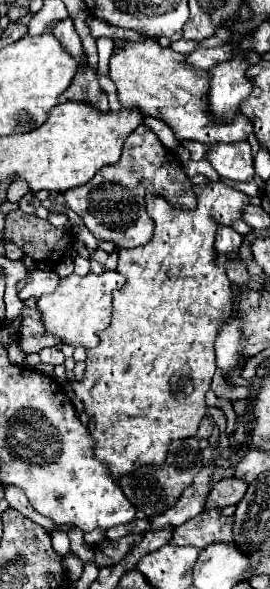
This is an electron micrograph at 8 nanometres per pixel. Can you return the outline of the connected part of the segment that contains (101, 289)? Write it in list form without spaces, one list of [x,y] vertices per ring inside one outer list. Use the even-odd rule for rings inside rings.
[[[105,271],[101,275],[89,273],[85,277],[73,273],[69,277],[63,277],[51,295],[43,295],[37,301],[45,331],[57,337],[61,343],[69,343],[71,347],[95,347],[99,343],[99,333],[109,323],[111,293],[115,291],[115,287],[121,289],[123,283],[123,275],[119,275],[117,271]]]

